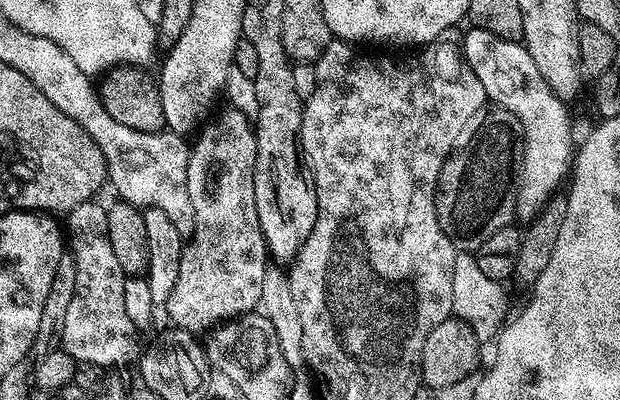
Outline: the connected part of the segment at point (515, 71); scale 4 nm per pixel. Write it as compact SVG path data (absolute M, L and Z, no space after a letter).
M470 26L468 30L463 42L465 62L479 77L488 98L506 107L517 118L519 131L521 126L525 134L525 148L522 151L520 148L519 166L515 171L515 191L517 187L518 213L525 221L532 221L548 206L550 199L558 194L557 186L570 178L575 162L573 123L565 108L568 107L566 100L559 98L547 85L547 81L543 81L539 65L535 65L531 53L521 43L496 39L482 27Z

